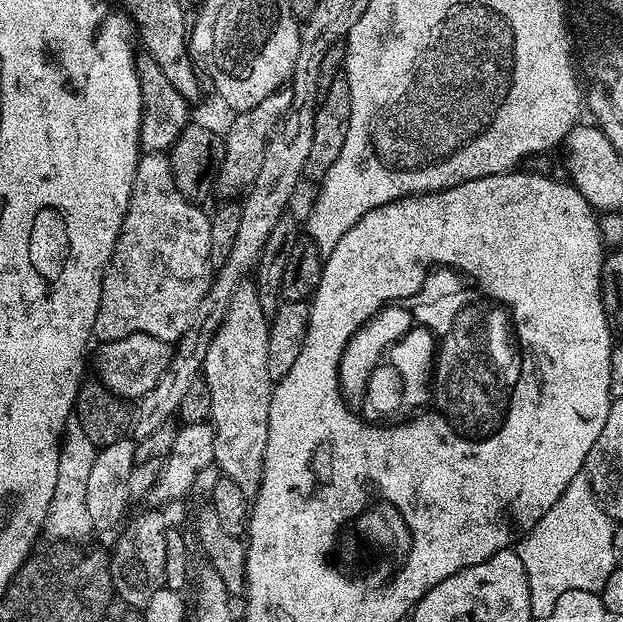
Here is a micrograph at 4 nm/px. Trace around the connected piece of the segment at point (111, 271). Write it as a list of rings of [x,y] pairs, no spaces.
[[[142,154],[139,157],[130,207],[124,216],[122,231],[110,257],[110,264],[102,278],[100,308],[96,312],[93,332],[93,337],[99,343],[120,340],[133,333],[148,333],[174,344],[184,336],[184,332],[188,332],[196,316],[196,308],[200,308],[200,300],[204,300],[216,269],[210,259],[210,214],[202,209],[201,205],[186,201],[180,188],[176,188],[170,159],[166,154]]]

